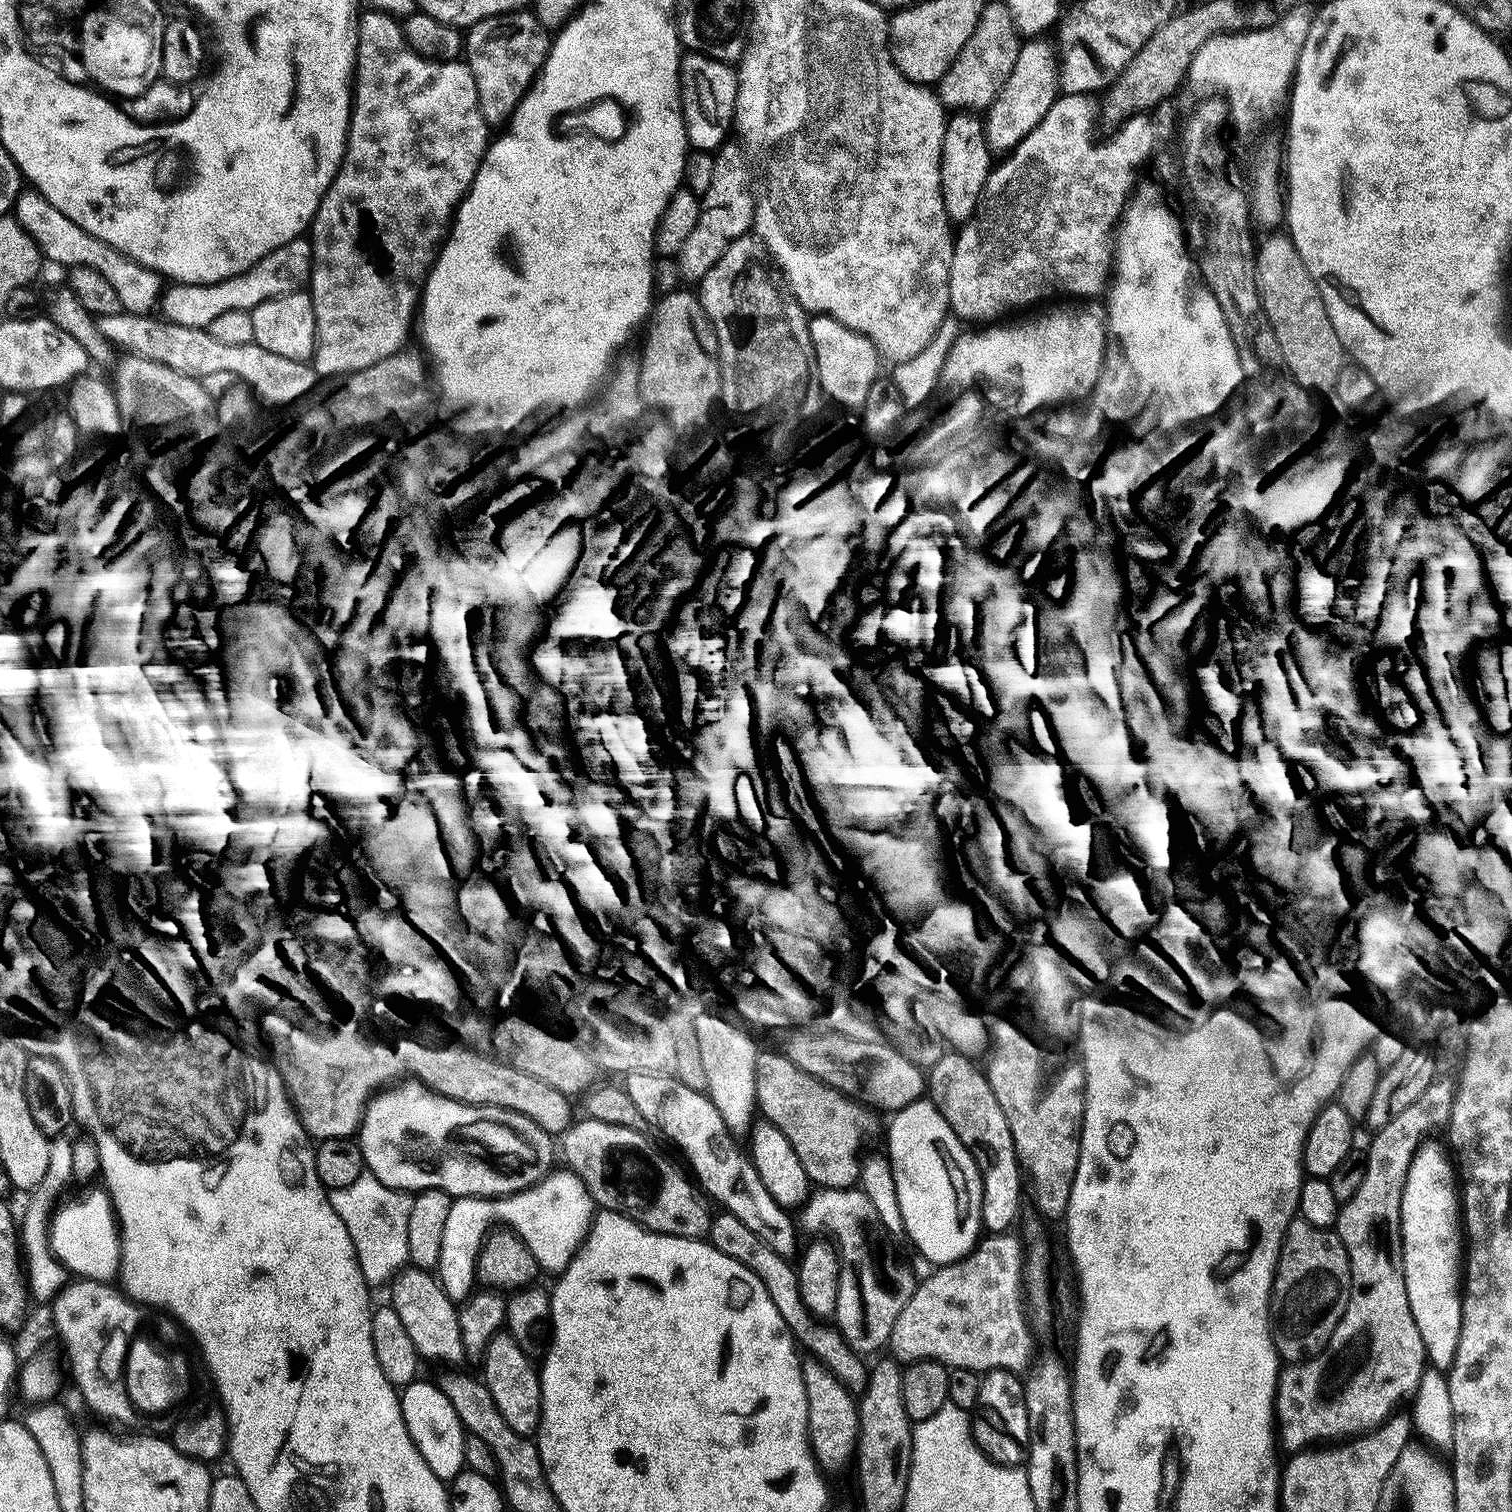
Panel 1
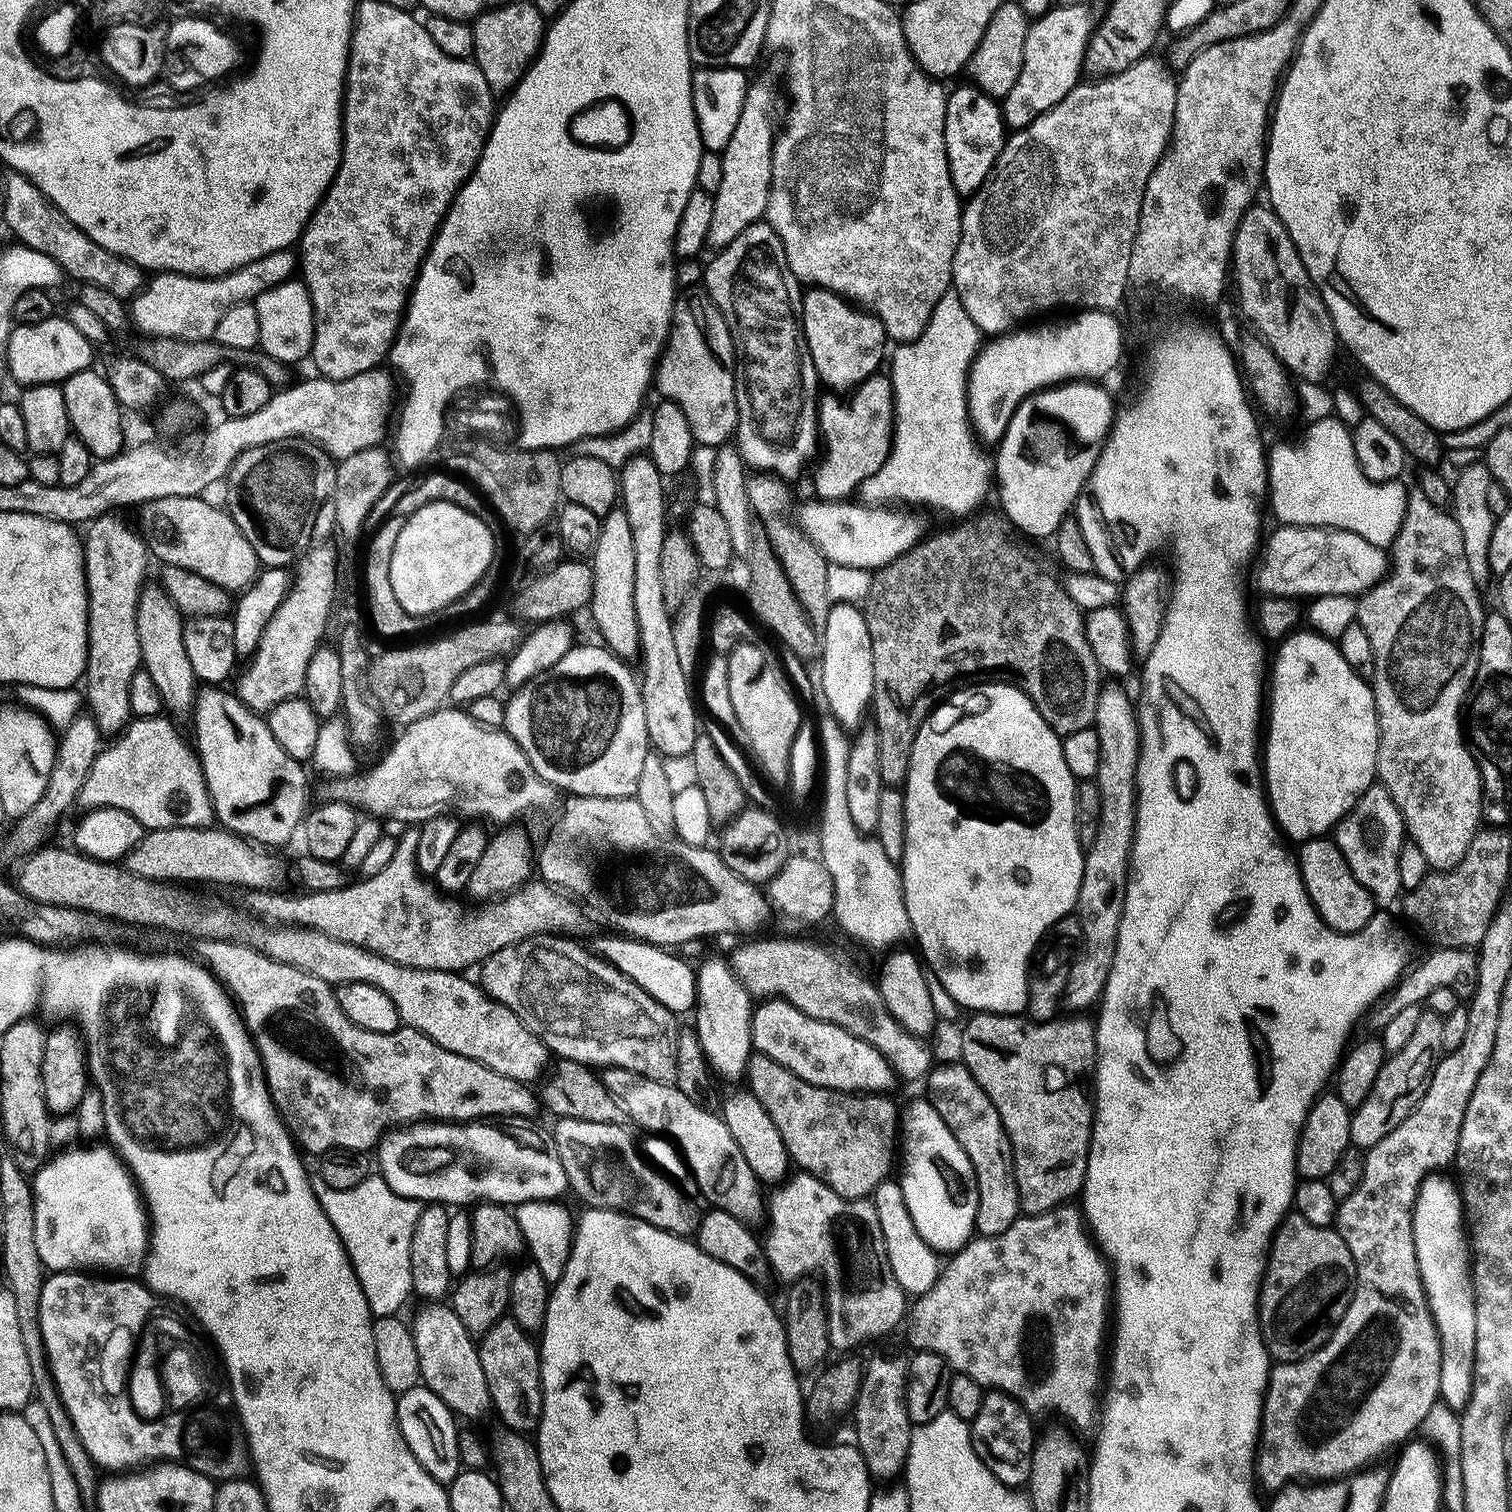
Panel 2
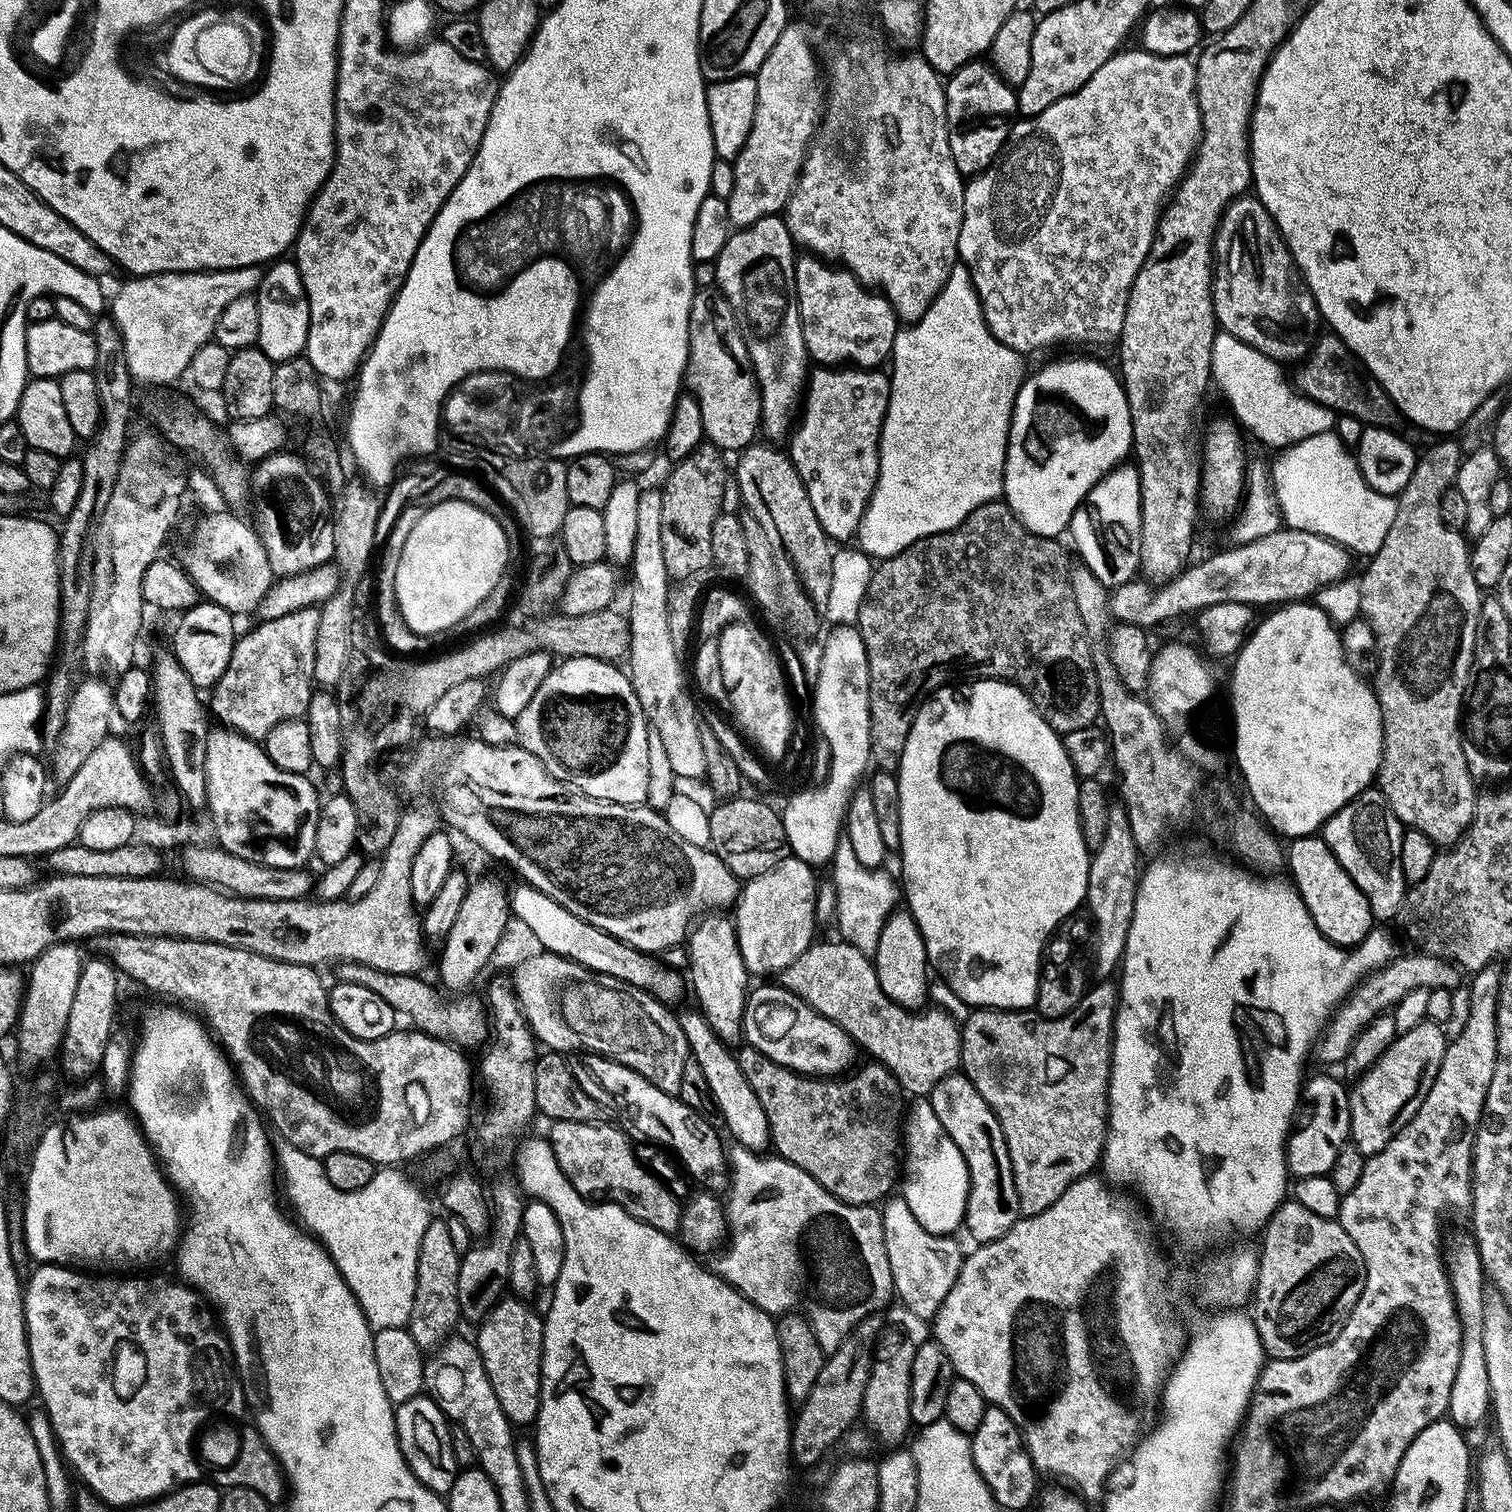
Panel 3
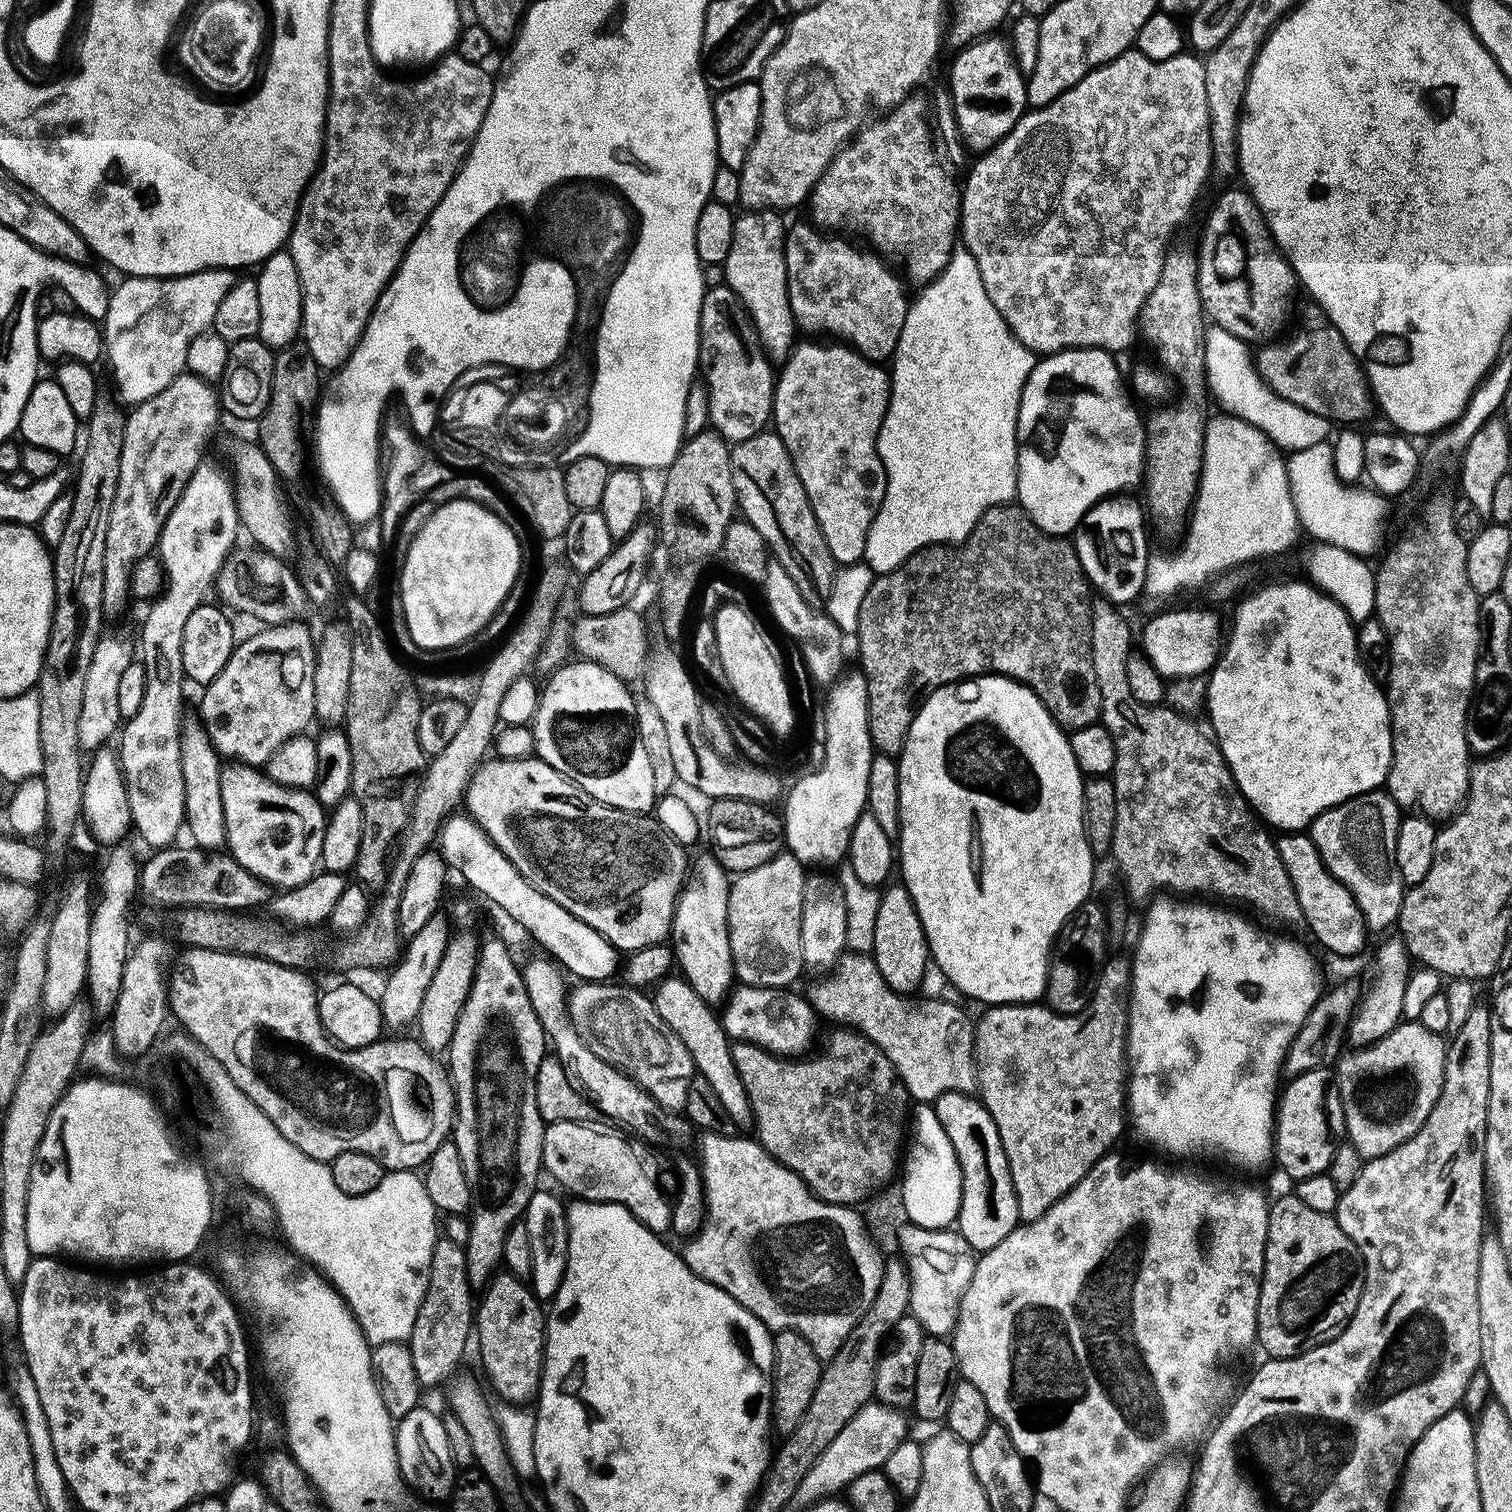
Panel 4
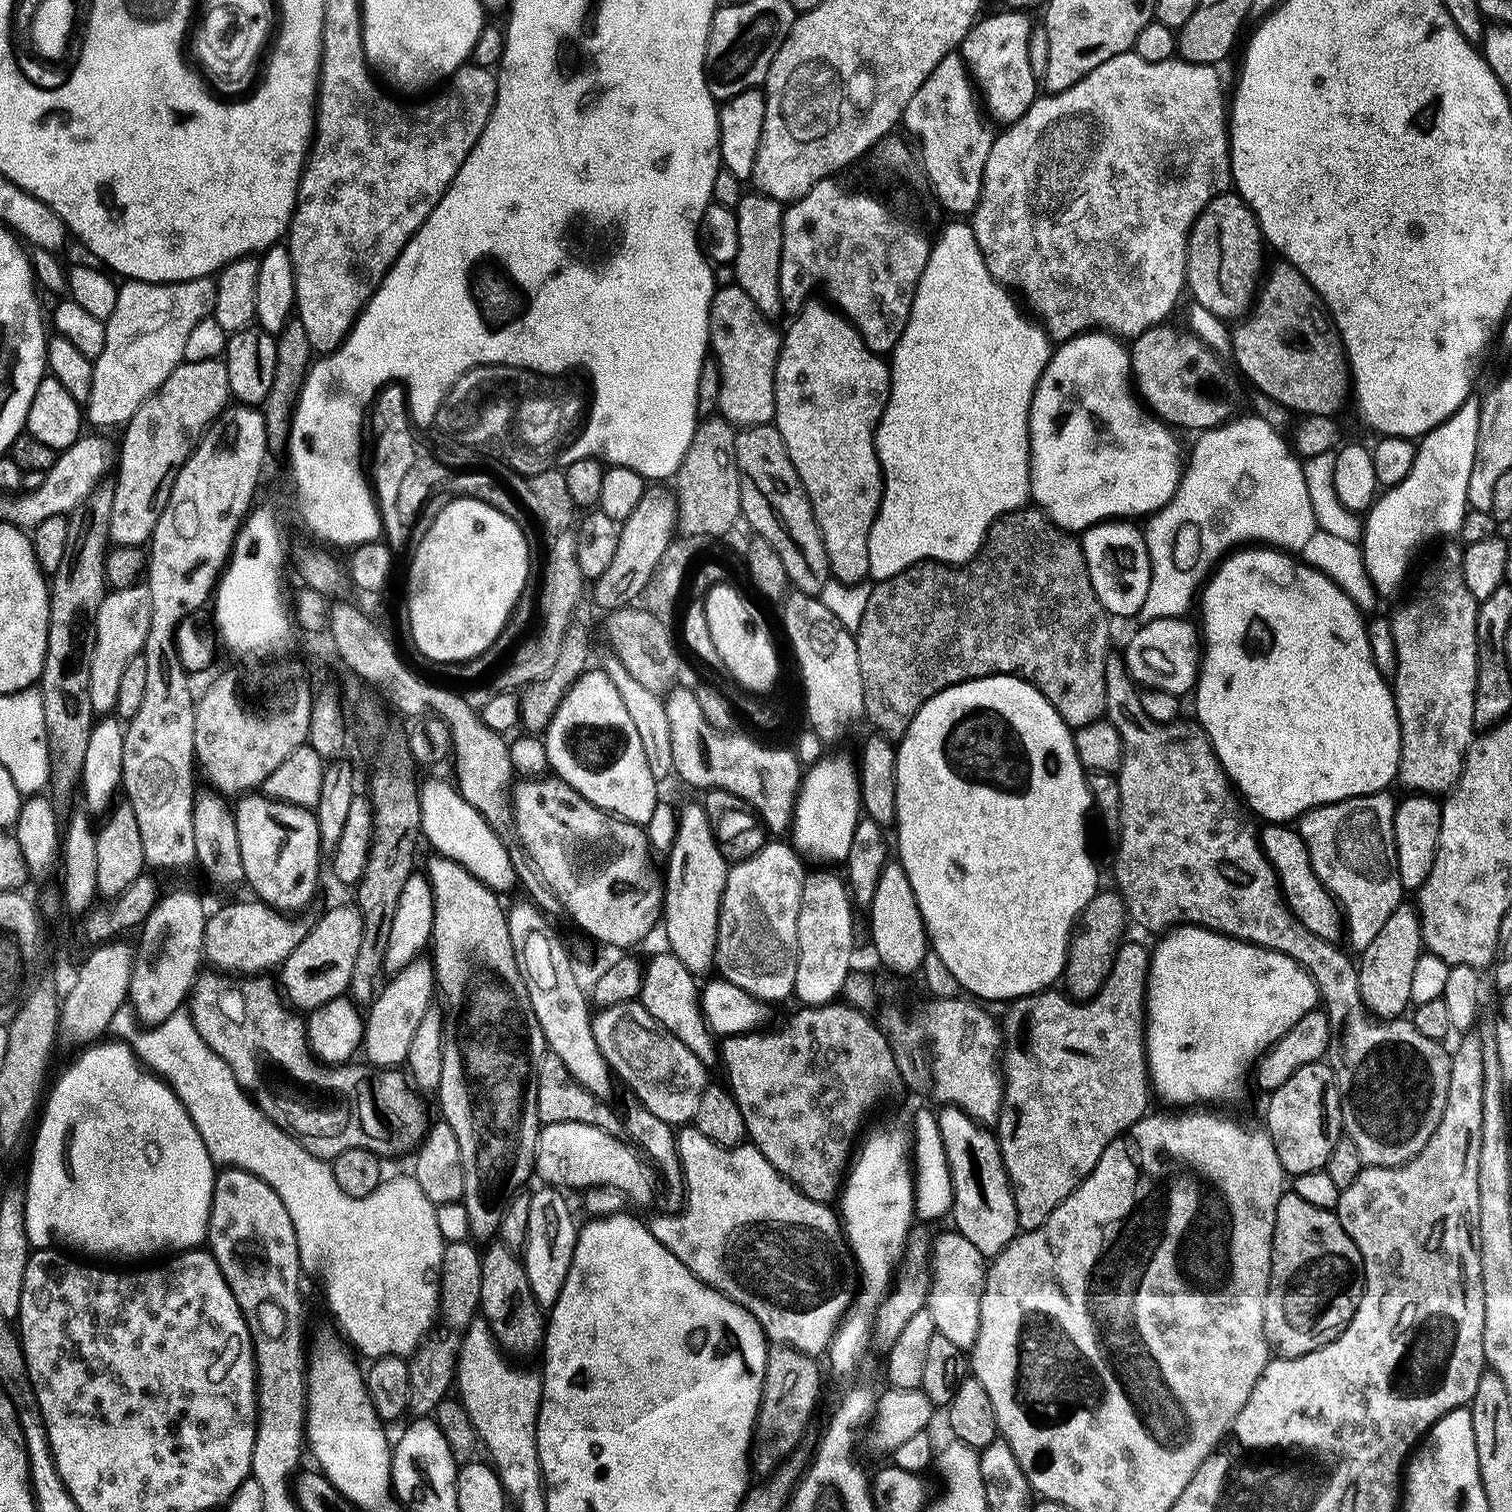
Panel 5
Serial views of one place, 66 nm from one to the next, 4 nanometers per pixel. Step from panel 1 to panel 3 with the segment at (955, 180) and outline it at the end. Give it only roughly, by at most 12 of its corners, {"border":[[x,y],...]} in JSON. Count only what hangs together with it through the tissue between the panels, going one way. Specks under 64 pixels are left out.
{"border":[[988,62],[947,81],[950,149],[965,178],[1000,159],[1017,89]]}

